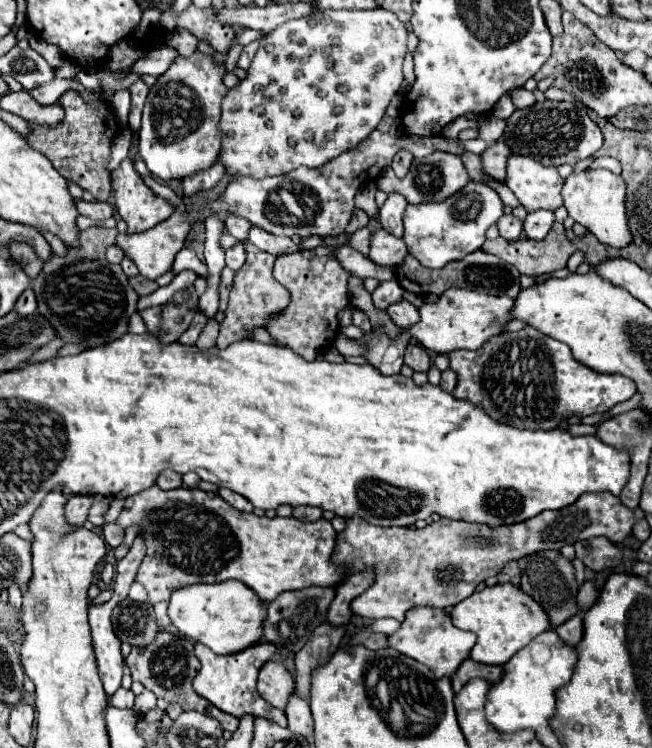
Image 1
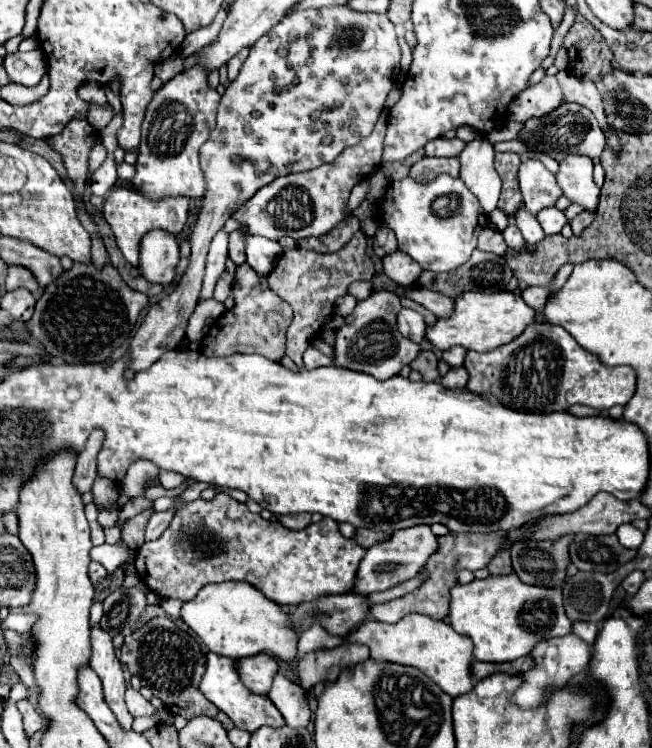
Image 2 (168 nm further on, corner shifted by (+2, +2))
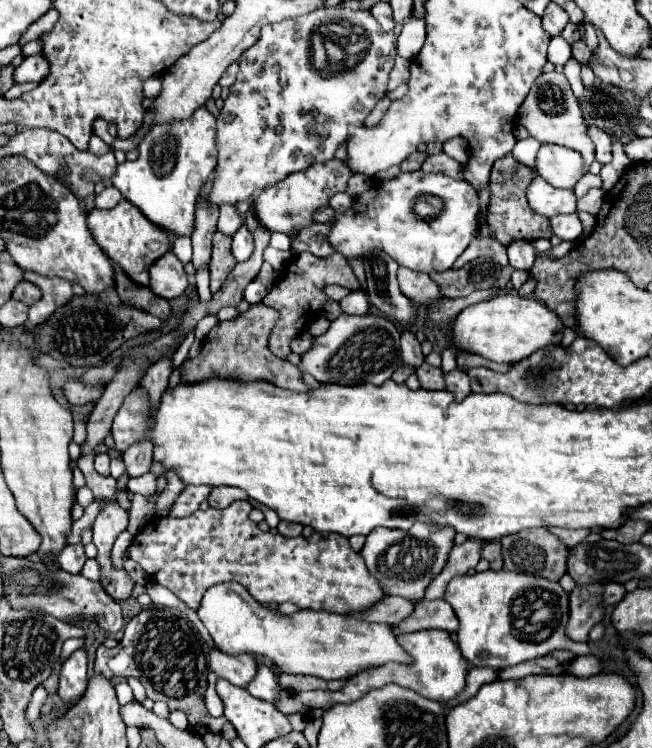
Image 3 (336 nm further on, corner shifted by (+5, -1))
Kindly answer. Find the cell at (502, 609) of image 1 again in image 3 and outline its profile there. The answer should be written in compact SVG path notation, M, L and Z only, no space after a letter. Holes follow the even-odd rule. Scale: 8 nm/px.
M487 570L475 572L471 576L455 576L445 590L443 596L459 618L457 640L461 646L461 654L473 666L491 666L491 668L509 668L525 660L533 660L545 656L553 650L571 650L575 654L591 654L587 644L573 644L565 636L565 624L569 620L569 594L559 586L559 582L551 582L539 576L509 572L509 570Z

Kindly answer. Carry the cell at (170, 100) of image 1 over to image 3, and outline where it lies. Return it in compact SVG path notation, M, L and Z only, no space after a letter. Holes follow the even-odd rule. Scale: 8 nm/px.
M199 108L191 118L151 128L141 140L139 158L115 168L111 184L133 202L147 220L175 236L191 236L195 230L195 202L217 164L215 118Z

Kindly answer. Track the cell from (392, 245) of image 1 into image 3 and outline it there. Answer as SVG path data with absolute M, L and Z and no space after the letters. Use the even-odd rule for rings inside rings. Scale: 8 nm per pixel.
M399 268L399 286L409 300L421 306L429 306L443 298L441 288L437 288L437 284L429 278L429 274L413 272L409 268Z

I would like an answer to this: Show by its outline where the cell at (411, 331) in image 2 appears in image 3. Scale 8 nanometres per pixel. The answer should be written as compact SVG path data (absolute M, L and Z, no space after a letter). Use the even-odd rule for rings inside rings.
M405 332L401 336L401 358L405 364L419 368L425 362L425 356L421 352L421 344L417 342L417 338L411 332Z

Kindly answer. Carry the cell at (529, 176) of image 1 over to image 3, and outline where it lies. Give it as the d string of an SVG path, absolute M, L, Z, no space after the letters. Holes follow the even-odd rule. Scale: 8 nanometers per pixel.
M539 174L533 178L533 182L527 188L527 200L537 214L547 218L557 214L571 214L577 210L577 196L573 190L553 188Z

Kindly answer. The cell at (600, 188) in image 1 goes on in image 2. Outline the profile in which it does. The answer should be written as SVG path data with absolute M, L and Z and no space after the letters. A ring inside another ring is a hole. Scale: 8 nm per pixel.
M568 155L560 163L556 181L572 203L582 205L588 211L596 211L600 199L600 187L592 177L592 159L584 155Z

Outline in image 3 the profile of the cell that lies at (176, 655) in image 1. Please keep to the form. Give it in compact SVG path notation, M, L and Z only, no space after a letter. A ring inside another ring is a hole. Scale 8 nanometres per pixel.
M147 608L141 610L125 626L125 636L115 648L97 648L95 672L109 678L121 676L121 654L123 654L123 676L135 676L147 690L147 698L167 702L169 710L183 710L189 718L189 726L201 732L221 732L225 718L211 718L205 708L203 694L207 686L207 666L201 642L197 640L189 622L175 610Z

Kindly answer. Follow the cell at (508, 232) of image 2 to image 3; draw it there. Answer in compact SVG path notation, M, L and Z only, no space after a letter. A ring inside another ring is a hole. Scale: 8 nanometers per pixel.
M517 240L517 242L509 244L507 254L509 254L509 264L515 270L529 270L537 258L535 248L525 240Z

